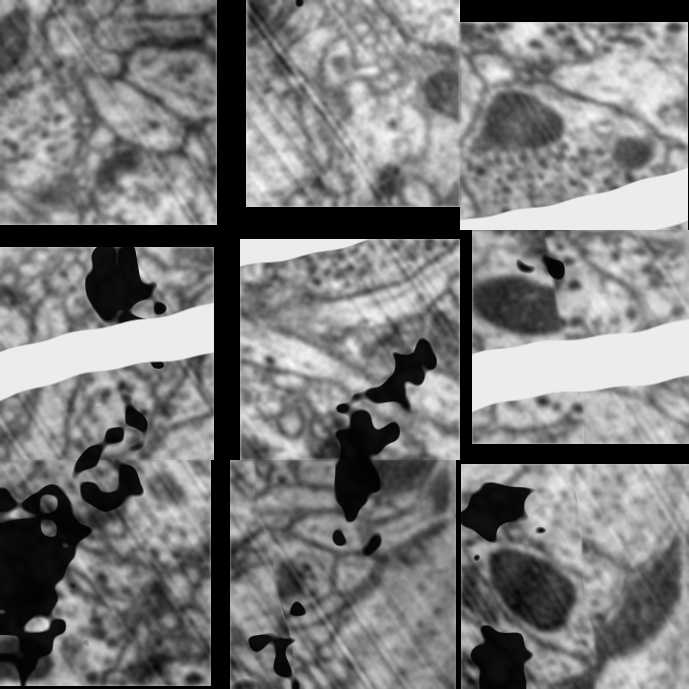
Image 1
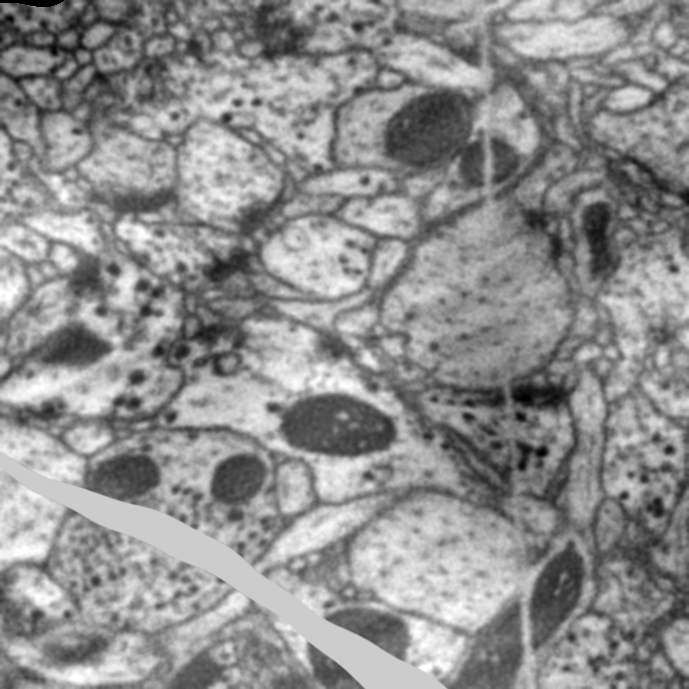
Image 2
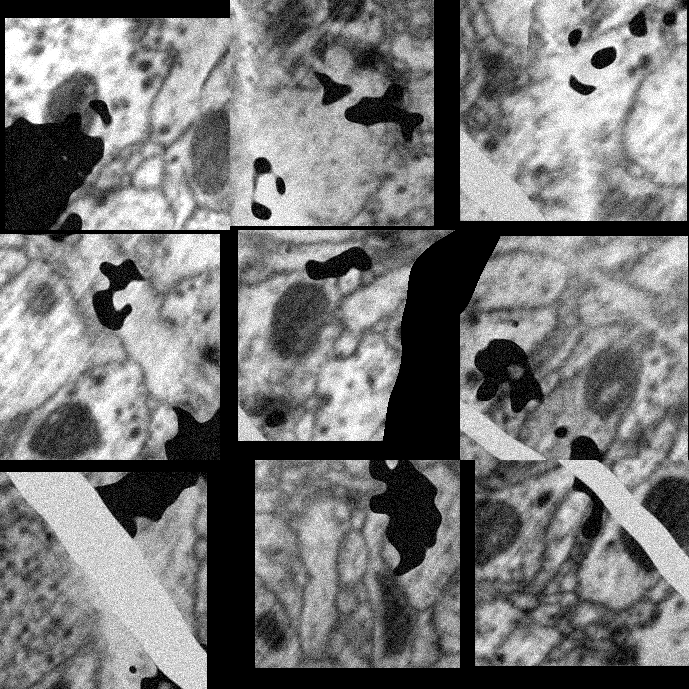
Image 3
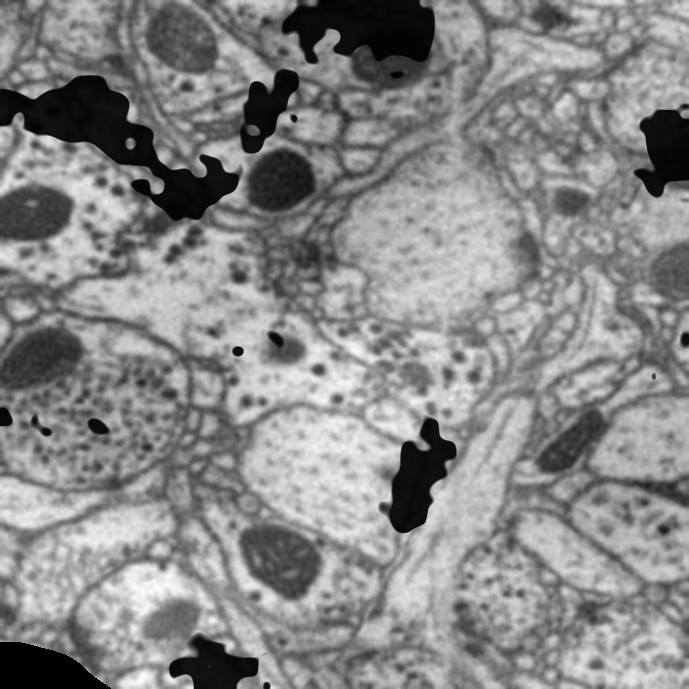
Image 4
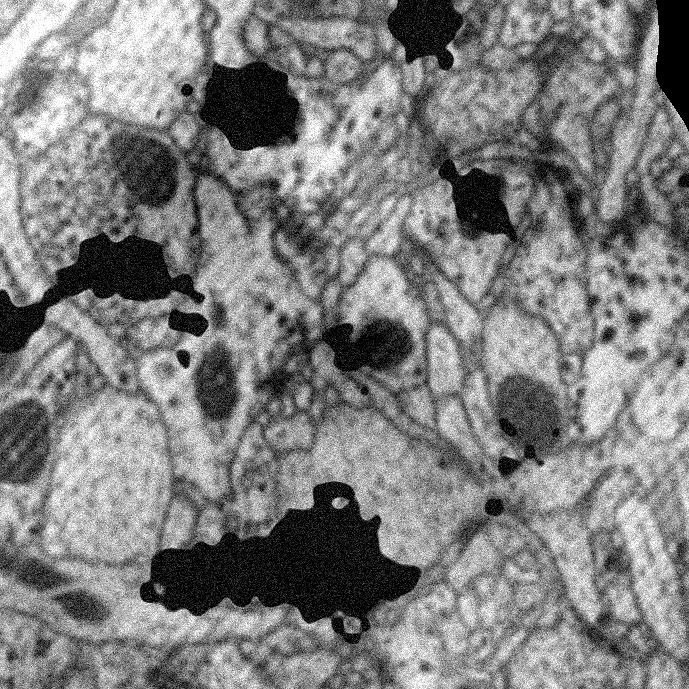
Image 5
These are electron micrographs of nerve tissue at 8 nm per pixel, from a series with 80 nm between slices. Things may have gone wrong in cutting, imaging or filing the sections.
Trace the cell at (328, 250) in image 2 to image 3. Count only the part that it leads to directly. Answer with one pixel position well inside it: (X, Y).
(665, 518)

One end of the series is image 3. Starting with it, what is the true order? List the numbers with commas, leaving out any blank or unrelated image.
3, 4, 5, 1, 2

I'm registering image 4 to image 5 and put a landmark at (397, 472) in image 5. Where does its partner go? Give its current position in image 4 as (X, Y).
(412, 200)

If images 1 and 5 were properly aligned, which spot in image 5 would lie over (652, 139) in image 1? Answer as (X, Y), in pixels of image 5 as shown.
(178, 298)

